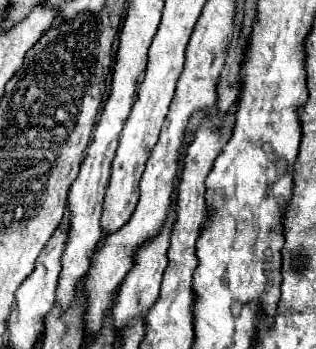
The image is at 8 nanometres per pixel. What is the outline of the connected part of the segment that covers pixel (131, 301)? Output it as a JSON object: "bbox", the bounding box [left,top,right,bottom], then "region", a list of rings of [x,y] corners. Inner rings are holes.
{"bbox":[113,198,175,330],"region":[[[175,198],[171,200],[171,214],[167,216],[167,226],[163,228],[163,234],[159,234],[159,238],[151,238],[151,242],[147,242],[147,246],[143,246],[143,250],[135,254],[135,266],[131,268],[131,274],[127,274],[127,282],[123,282],[123,286],[119,288],[119,298],[115,298],[115,306],[113,306],[113,318],[117,330],[127,326],[137,316],[143,318],[159,298],[161,278],[167,268],[167,250],[169,250],[173,222],[175,222]]]}

